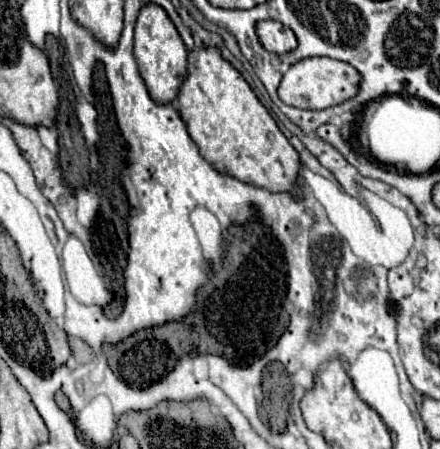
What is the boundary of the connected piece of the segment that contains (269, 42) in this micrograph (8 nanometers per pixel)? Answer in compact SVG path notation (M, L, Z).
M270 19L262 21L262 23L258 23L256 31L258 31L258 39L260 39L262 47L270 53L284 55L286 51L294 51L294 47L298 47L294 31L290 31L288 27L284 27L278 21L270 21Z

